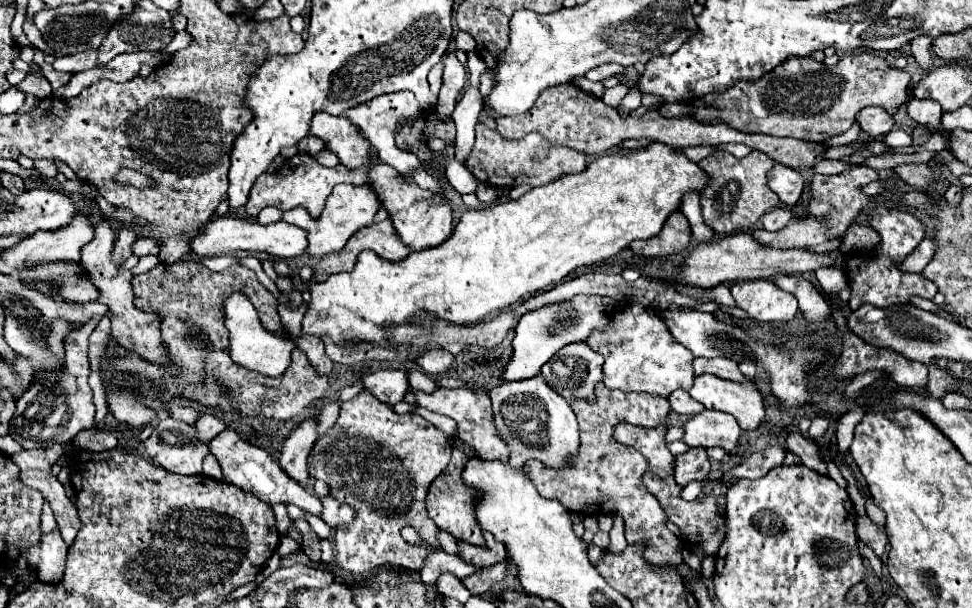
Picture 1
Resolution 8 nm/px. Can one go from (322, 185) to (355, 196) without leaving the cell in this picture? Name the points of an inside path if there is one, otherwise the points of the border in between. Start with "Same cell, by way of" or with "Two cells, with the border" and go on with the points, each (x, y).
Two cells, with the border (320, 214), (324, 209), (327, 197), (329, 197), (329, 195), (334, 191), (334, 188), (337, 185), (351, 184), (354, 186), (361, 186), (368, 184)

